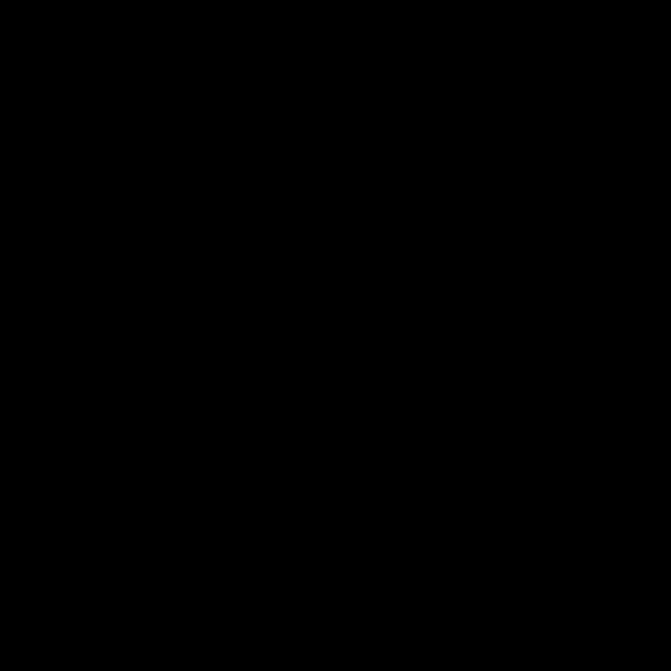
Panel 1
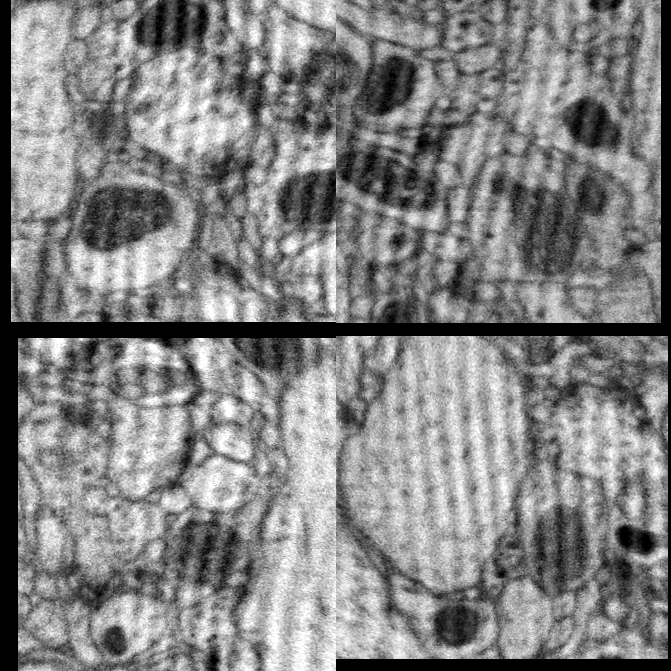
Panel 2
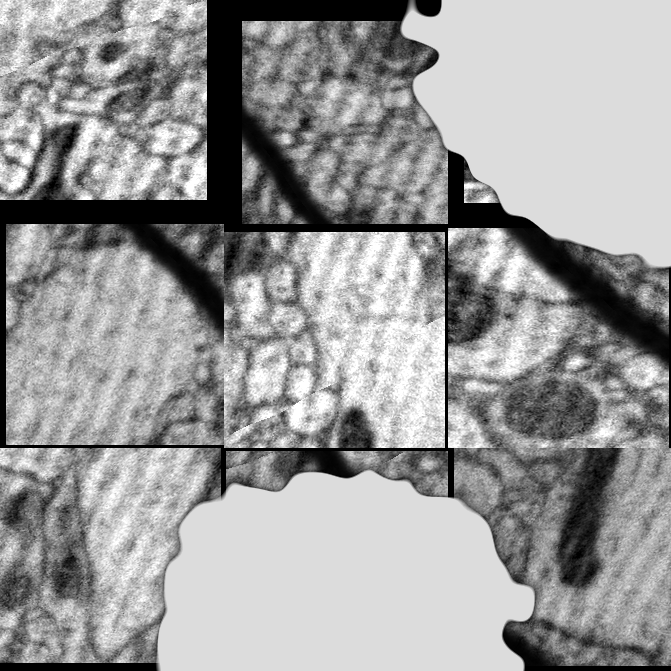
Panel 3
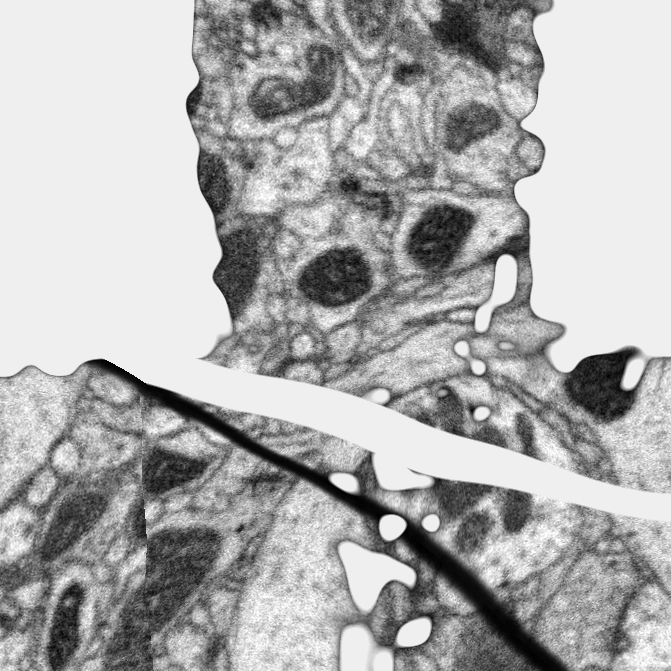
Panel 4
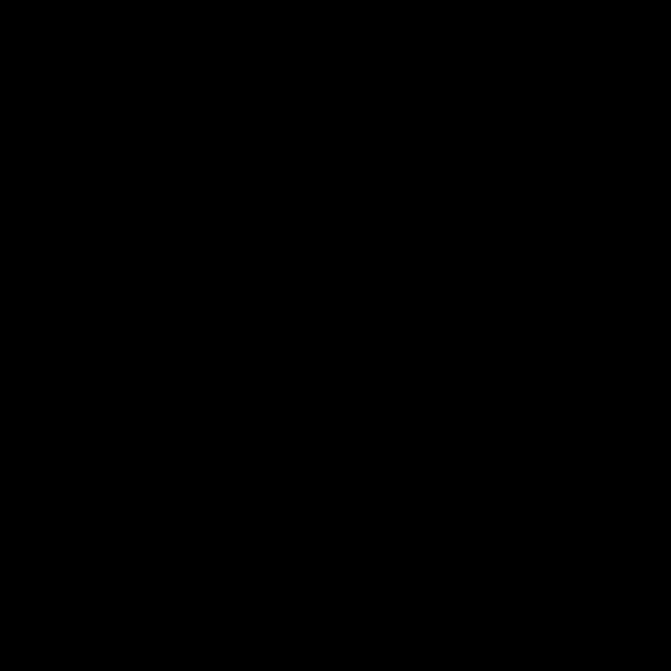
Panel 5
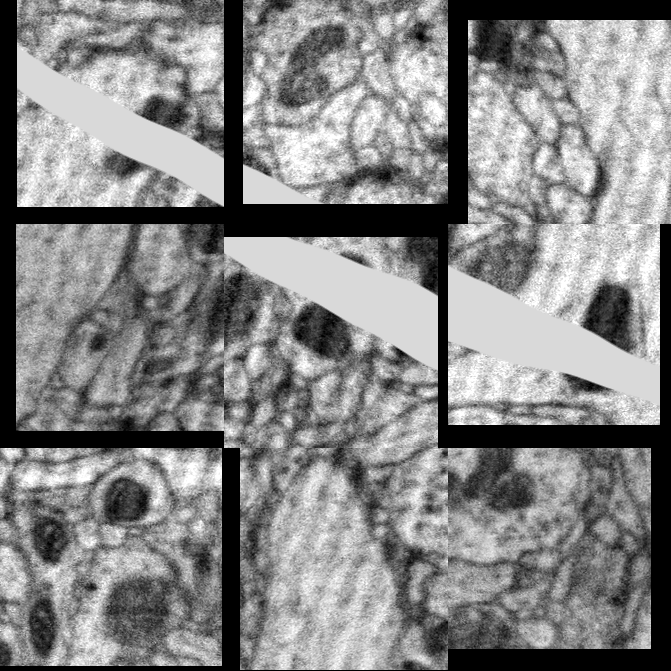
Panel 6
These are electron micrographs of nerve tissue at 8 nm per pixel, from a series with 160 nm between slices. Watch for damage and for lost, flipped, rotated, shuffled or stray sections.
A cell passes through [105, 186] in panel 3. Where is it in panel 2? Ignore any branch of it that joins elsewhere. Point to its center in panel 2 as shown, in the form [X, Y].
[476, 94]

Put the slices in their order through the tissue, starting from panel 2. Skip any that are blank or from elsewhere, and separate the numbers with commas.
2, 3, 6, 4

